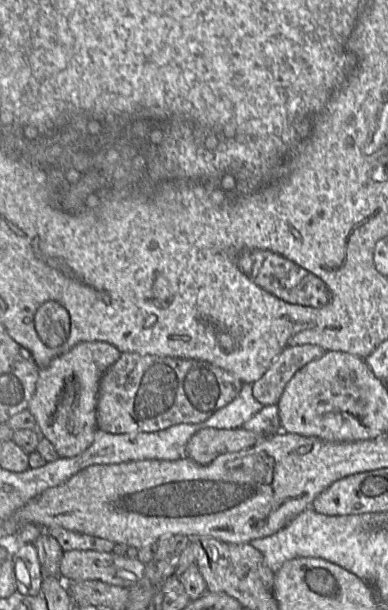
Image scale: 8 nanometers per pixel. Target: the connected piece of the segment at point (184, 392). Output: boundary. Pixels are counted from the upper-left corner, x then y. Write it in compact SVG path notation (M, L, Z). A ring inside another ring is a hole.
M121 353L99 383L97 426L108 433L124 434L200 423L234 400L241 387L236 376L204 361Z

